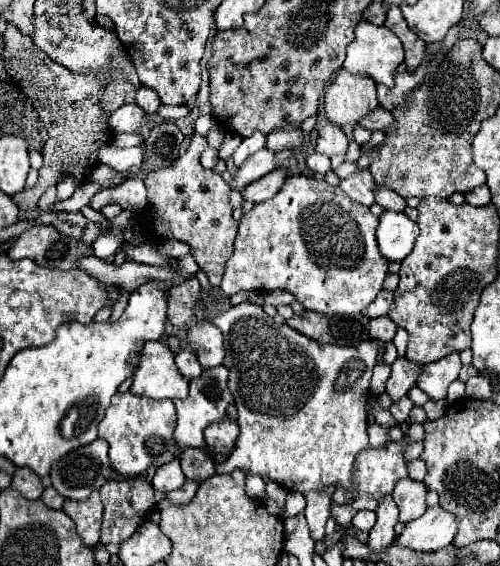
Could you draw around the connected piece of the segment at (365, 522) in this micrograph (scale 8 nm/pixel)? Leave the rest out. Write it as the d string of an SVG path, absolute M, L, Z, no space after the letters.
M360 510L360 512L356 512L354 518L352 518L354 528L358 528L358 530L362 530L362 532L370 532L370 528L374 526L374 522L376 522L376 514L370 512L370 510Z

